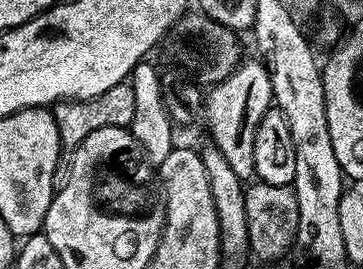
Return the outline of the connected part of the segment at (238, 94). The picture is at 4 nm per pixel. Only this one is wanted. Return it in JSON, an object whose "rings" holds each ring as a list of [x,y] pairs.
{"rings":[[[259,59],[247,60],[237,64],[231,76],[211,85],[202,100],[202,120],[208,123],[211,143],[222,150],[222,158],[226,158],[234,174],[238,174],[238,178],[245,182],[251,181],[256,174],[254,134],[258,130],[258,122],[262,122],[274,104],[270,74]]]}

